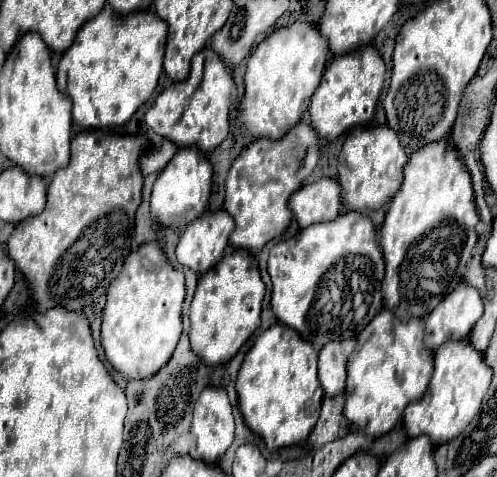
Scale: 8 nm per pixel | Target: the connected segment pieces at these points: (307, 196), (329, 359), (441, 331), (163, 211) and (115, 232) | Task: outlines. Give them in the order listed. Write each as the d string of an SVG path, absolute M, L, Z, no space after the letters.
M319 179L303 185L291 195L289 207L301 229L333 221L341 213L341 185L335 179Z
M355 339L327 343L319 353L319 383L327 397L335 397L345 391L347 361L355 349Z
M459 283L457 291L453 291L453 295L447 295L425 317L425 345L435 351L449 339L467 337L481 315L481 293L471 285Z
M197 147L179 149L177 155L167 163L167 167L159 173L153 193L151 193L151 215L157 223L183 231L197 215L201 215L207 207L211 193L211 163Z
M85 131L71 139L71 159L67 167L55 171L47 191L47 205L37 217L29 217L15 225L7 241L7 253L17 269L27 277L39 311L63 307L67 311L83 311L87 307L103 307L109 283L121 271L131 251L131 235L135 211L141 203L143 175L139 169L141 155L149 149L145 135L117 135L107 131Z

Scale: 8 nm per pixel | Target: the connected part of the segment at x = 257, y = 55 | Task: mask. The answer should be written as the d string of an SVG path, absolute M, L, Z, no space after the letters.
M293 23L275 29L263 39L249 57L245 71L245 95L239 105L241 123L253 137L281 139L309 107L311 95L317 89L327 65L329 43L313 23Z

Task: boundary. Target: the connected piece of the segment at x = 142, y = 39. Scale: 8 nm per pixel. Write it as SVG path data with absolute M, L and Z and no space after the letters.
M109 5L101 13L91 17L75 35L73 45L61 55L57 67L57 87L73 103L73 123L83 129L101 129L127 123L133 113L151 97L163 71L167 23L153 11L135 11L125 19L117 19Z

